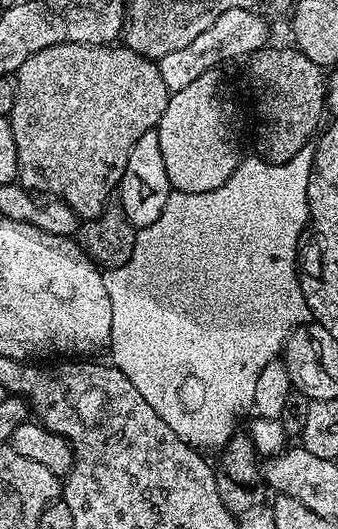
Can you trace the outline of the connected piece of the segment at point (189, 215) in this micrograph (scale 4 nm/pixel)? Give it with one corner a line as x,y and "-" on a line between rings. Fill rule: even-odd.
307,149
296,153
296,157
292,157
286,163
267,163
261,157
253,157
254,159
243,158
238,164
238,168
232,173
232,177
228,177
228,181
224,181
224,185
220,185
220,189
212,189
208,193
184,193
183,191
171,190
168,201
164,205
164,213
160,213
160,217
156,217
156,221
152,221
152,225
141,228
137,232
138,240
132,249
132,257
123,267
111,267
105,272
106,288
108,289
108,301
112,301
112,333
110,334
110,346
108,348
109,358
112,360
113,366
120,369
120,373
124,373
124,377
128,377
128,381
132,381
132,385
136,385
136,389
140,389
140,397
144,397
144,401
148,401
148,405
152,405
152,409
156,409
156,413
164,421
164,425
168,425
168,429
172,429
172,433
180,436
185,443
189,443
195,449
207,449
206,447
215,447
221,449
225,447
226,440
235,434
238,418
247,410
248,412
254,406
254,398
256,397
256,380
260,378
260,373
264,369
264,365
275,362
283,354
286,338
292,331
302,326
303,323
311,322
312,316
308,305
304,301
304,293
298,284
298,257
300,254
300,244
304,239
304,232
307,230
310,221
310,202
308,201
308,177
310,176
310,166
314,157
313,150

